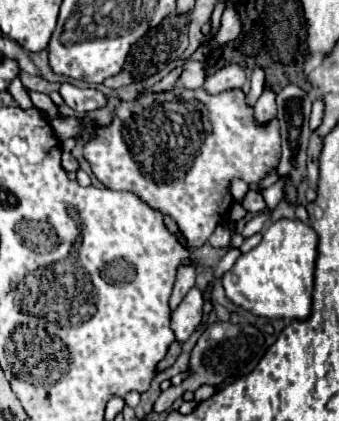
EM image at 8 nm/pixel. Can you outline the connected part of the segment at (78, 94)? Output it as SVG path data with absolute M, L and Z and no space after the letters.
M70 83L60 85L60 95L62 95L64 103L74 111L96 111L108 103L106 97L98 89L76 87Z

